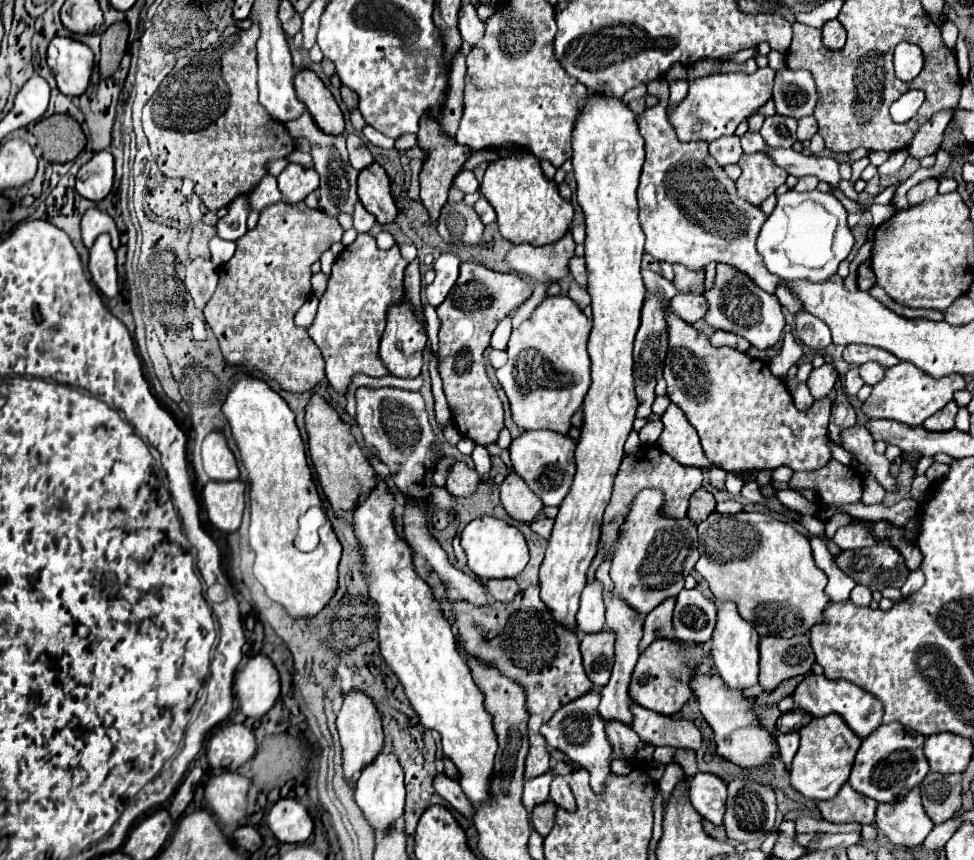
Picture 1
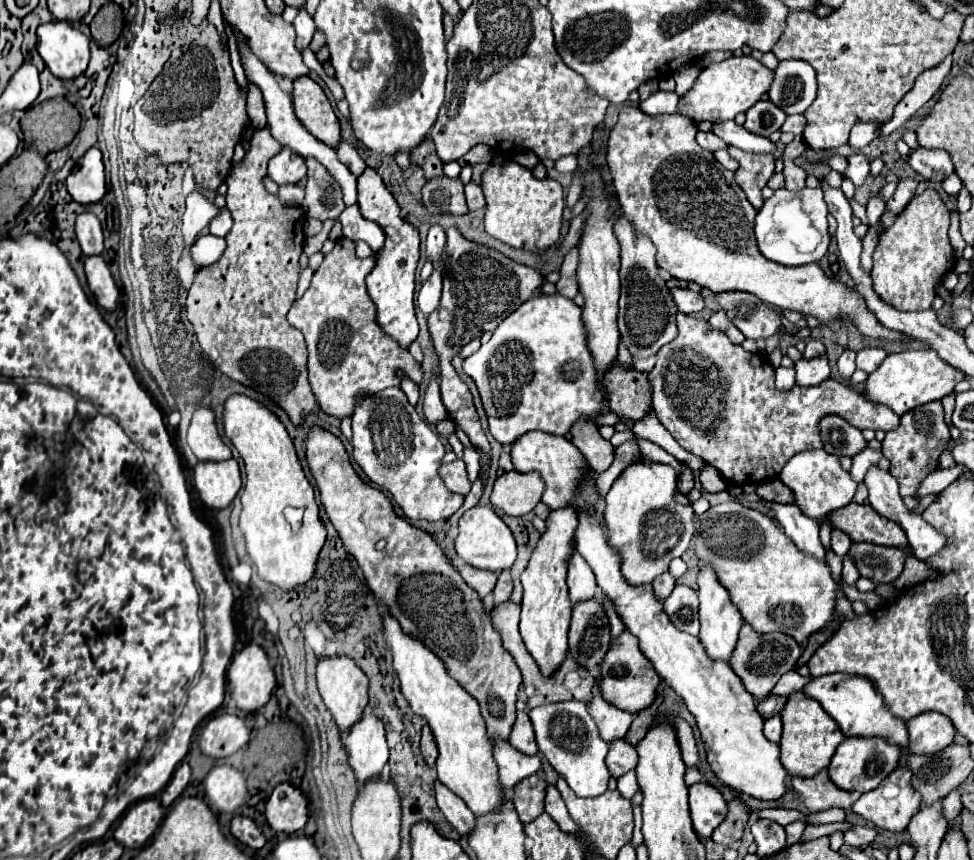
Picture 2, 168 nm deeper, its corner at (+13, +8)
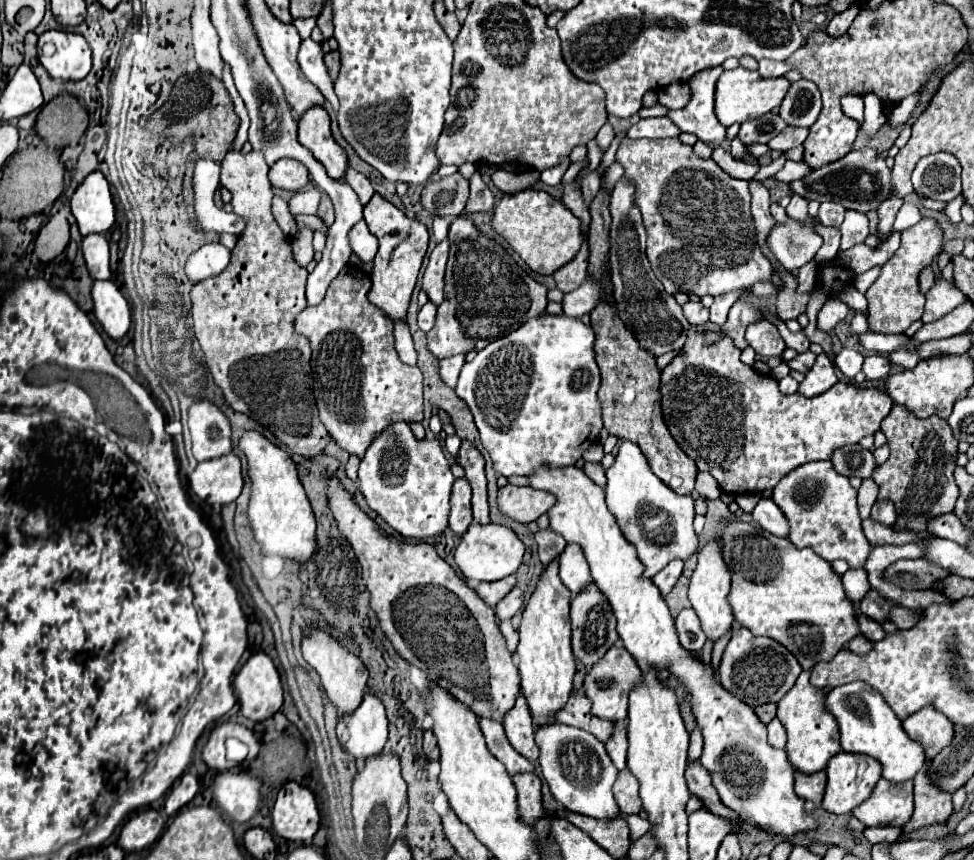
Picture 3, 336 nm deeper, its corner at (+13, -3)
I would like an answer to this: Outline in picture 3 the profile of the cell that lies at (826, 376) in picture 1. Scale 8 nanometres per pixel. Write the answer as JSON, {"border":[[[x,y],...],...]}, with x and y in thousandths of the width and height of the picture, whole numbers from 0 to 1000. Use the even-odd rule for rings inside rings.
{"border":[[[844,409],[838,416],[838,423],[828,433],[828,440],[821,444],[819,456],[823,460],[840,460],[844,456],[848,456],[850,451],[854,451],[860,444],[858,433],[856,433],[856,423],[852,421],[852,416]]]}

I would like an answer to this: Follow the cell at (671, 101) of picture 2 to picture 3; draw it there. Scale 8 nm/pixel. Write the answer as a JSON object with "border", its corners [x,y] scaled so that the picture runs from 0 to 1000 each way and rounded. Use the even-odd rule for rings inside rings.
{"border":[[[659,137],[645,151],[647,160],[684,160],[684,158],[698,158],[698,149],[688,142],[688,137]]]}

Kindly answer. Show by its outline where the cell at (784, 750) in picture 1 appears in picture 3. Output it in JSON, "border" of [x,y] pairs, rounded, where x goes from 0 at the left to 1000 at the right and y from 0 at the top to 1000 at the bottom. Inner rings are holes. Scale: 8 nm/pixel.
{"border":[[[795,835],[789,842],[789,865],[795,870],[805,870],[805,865],[807,865],[807,849],[799,835]]]}

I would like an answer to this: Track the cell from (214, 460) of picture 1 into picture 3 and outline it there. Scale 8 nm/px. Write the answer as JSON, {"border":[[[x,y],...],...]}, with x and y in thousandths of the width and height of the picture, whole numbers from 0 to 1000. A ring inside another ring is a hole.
{"border":[[[207,465],[193,477],[197,528],[203,537],[226,533],[238,526],[236,491],[224,472]]]}

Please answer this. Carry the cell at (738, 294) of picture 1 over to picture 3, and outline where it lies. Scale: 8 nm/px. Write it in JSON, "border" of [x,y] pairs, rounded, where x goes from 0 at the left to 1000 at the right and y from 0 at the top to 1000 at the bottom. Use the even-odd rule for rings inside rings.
{"border":[[[789,372],[774,374],[774,377],[770,377],[766,381],[766,398],[780,414],[801,414],[805,409],[805,405],[807,405],[799,381]]]}

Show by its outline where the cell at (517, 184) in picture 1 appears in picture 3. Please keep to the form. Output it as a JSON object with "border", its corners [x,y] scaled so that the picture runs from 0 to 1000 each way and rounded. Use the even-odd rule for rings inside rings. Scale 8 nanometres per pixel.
{"border":[[[536,221],[530,226],[515,226],[507,237],[505,267],[513,272],[552,319],[569,319],[575,309],[585,305],[595,291],[595,256],[573,233],[559,221]]]}

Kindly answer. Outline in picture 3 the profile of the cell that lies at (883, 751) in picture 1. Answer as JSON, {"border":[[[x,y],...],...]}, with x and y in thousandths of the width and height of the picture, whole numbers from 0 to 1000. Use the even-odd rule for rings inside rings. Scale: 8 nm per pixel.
{"border":[[[860,874],[854,879],[848,893],[850,900],[850,912],[848,912],[848,923],[844,930],[844,940],[854,944],[854,947],[871,947],[885,933],[889,933],[899,914],[899,909],[906,905],[906,891],[901,884],[889,879],[889,877],[871,877],[871,874]]]}

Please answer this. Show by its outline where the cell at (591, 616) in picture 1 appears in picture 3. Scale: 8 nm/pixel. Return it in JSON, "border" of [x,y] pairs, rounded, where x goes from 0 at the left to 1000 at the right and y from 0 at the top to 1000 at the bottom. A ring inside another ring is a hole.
{"border":[[[583,633],[575,644],[573,653],[575,653],[575,674],[587,688],[587,693],[591,693],[602,681],[608,679],[606,660],[602,656],[602,649],[598,647],[598,637],[593,637],[591,633]]]}

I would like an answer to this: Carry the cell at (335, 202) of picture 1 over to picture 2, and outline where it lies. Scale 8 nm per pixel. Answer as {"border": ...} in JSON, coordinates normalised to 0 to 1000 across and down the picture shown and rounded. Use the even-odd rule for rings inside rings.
{"border":[[[314,185],[316,192],[316,213],[314,213],[314,231],[312,248],[314,252],[324,252],[329,257],[347,255],[353,243],[351,222],[343,208],[339,208],[337,199],[322,185]]]}

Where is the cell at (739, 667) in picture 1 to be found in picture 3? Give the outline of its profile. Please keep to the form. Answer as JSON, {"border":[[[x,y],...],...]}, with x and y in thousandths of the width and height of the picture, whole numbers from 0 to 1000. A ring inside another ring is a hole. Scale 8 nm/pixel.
{"border":[[[733,628],[727,635],[719,637],[717,642],[717,658],[710,667],[708,674],[708,686],[706,686],[706,695],[710,700],[710,707],[715,709],[719,723],[721,723],[721,733],[727,740],[727,744],[733,749],[737,742],[745,740],[747,735],[752,735],[754,728],[754,716],[752,716],[752,707],[745,700],[745,693],[749,688],[749,665],[741,651],[739,644],[739,633]]]}

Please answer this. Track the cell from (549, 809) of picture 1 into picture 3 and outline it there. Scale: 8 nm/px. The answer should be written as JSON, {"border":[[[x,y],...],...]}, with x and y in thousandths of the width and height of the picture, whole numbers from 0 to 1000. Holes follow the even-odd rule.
{"border":[[[536,900],[526,905],[532,921],[532,947],[534,953],[542,960],[548,960],[550,953],[561,949],[554,923],[554,905],[550,900]]]}

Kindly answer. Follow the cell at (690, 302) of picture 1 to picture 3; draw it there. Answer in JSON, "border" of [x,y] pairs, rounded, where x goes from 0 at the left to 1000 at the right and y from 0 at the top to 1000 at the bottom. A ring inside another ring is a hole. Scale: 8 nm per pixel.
{"border":[[[704,351],[704,353],[700,356],[700,360],[702,360],[704,372],[706,372],[710,379],[717,379],[717,377],[727,374],[727,358],[723,358],[719,351]]]}

